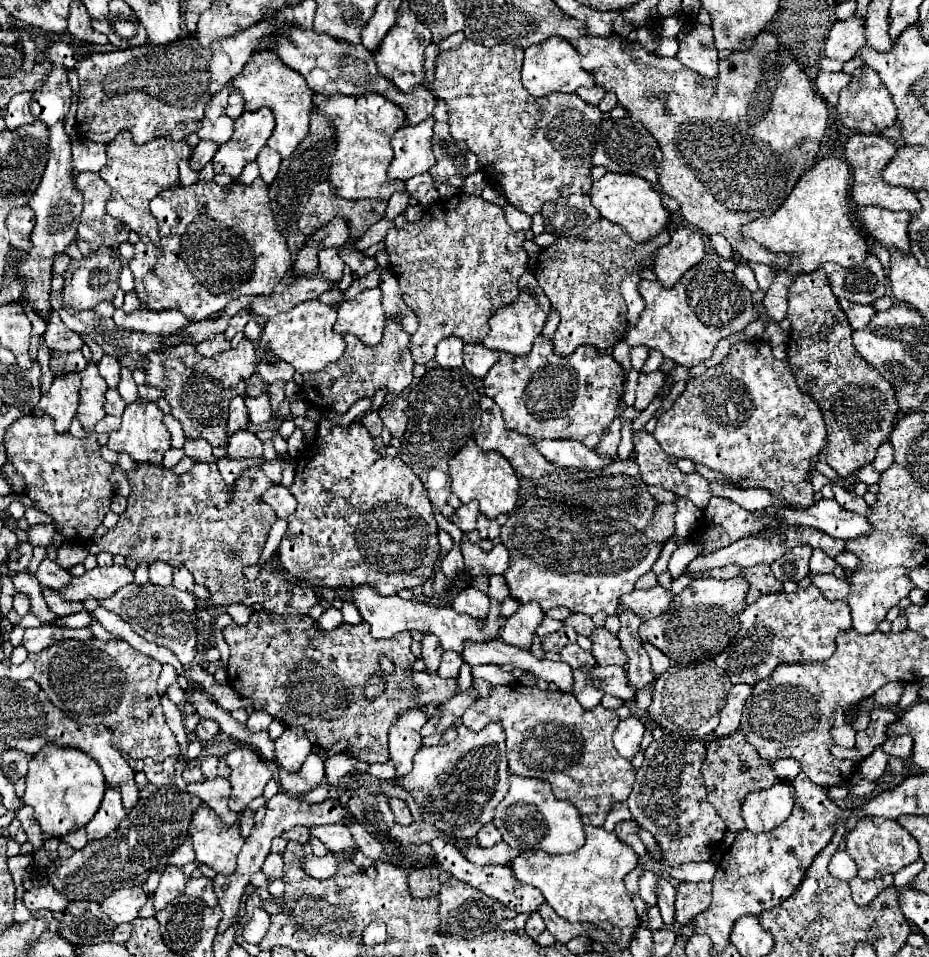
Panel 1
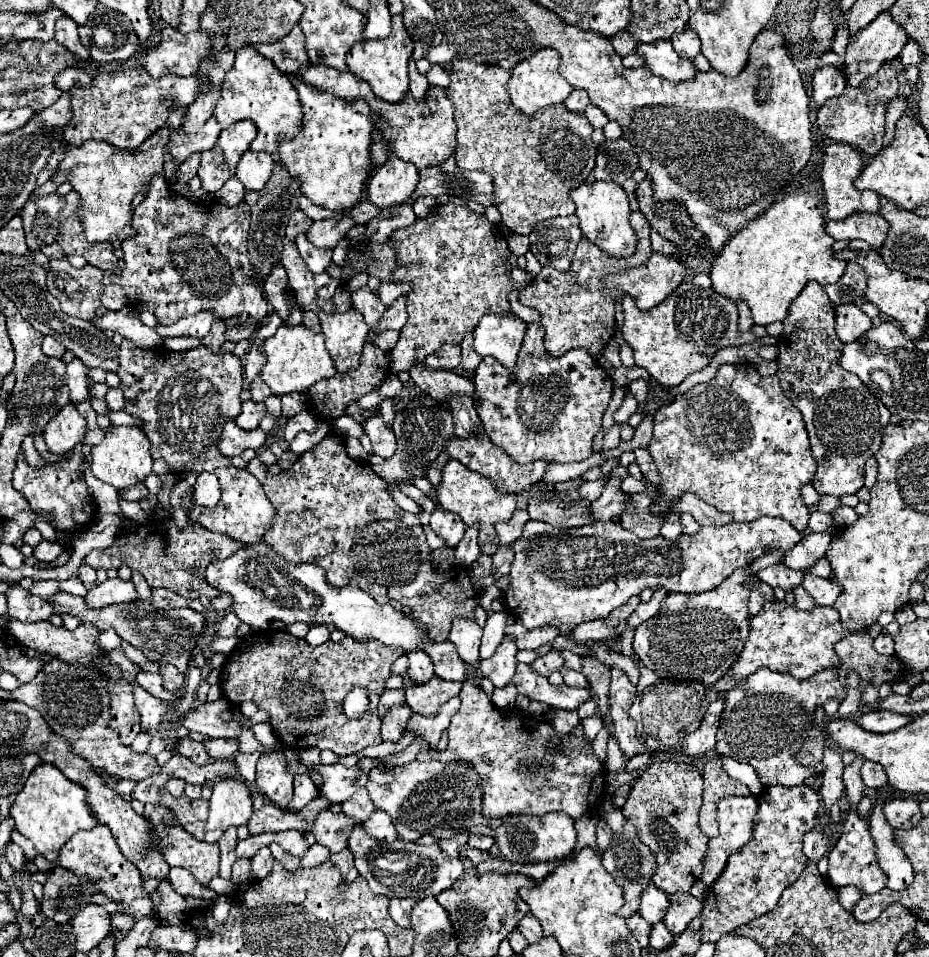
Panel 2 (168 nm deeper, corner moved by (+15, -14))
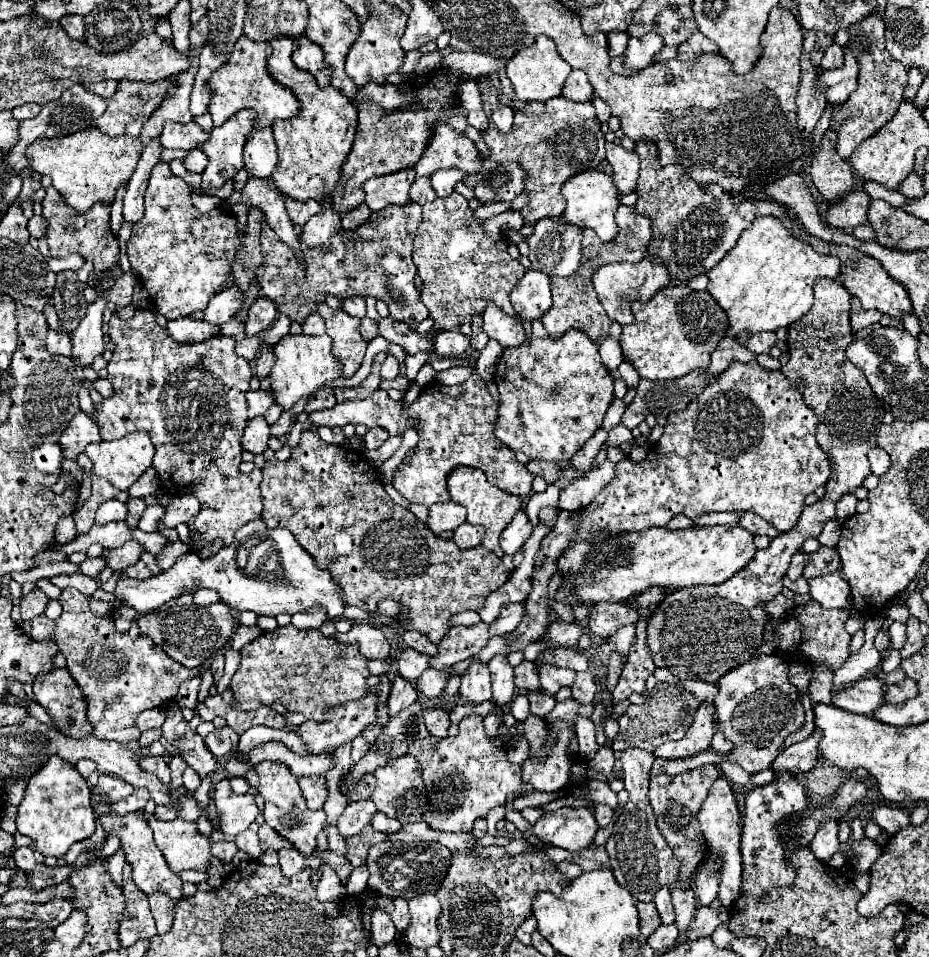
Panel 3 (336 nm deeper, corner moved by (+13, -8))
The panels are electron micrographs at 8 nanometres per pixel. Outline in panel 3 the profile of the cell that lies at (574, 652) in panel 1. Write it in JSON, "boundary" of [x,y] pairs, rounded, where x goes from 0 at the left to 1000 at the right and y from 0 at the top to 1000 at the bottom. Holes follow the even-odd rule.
{"boundary":[[[634,701],[621,703],[621,710],[615,716],[615,720],[617,720],[617,730],[628,732],[630,737],[632,735],[638,735],[638,728],[640,728],[640,720],[643,718],[640,718],[640,710],[638,710],[638,705]]]}

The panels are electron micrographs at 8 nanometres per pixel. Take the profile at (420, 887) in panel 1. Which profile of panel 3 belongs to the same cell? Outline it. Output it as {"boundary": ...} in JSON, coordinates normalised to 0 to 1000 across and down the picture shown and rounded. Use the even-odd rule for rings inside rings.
{"boundary":[[[425,937],[423,939],[425,944],[425,952],[423,952],[423,964],[429,973],[438,971],[440,969],[440,962],[442,962],[442,956],[440,956],[440,948],[438,948],[438,939],[436,937]]]}

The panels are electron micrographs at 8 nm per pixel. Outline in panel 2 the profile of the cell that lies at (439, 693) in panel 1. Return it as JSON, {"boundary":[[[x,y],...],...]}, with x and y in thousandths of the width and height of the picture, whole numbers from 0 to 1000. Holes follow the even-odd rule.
{"boundary":[[[432,720],[427,722],[412,722],[410,724],[410,730],[408,730],[408,737],[406,737],[406,747],[412,749],[414,743],[427,735],[436,735],[436,724]]]}

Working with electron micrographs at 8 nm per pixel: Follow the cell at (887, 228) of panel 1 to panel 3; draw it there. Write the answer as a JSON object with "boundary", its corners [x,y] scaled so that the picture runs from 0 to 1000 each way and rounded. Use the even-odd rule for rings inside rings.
{"boundary":[[[931,200],[914,202],[903,214],[895,214],[890,223],[890,233],[899,239],[912,239],[922,235],[935,235],[933,218],[938,206]]]}

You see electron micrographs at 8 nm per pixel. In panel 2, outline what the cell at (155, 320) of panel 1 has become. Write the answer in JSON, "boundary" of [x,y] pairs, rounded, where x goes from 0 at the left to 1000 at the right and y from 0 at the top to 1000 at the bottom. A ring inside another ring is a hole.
{"boundary":[[[214,327],[212,331],[201,331],[201,333],[195,333],[191,335],[188,340],[169,340],[169,348],[173,352],[199,352],[199,350],[206,350],[206,352],[221,352],[227,344],[227,340],[234,335],[234,329],[227,329],[227,327]]]}

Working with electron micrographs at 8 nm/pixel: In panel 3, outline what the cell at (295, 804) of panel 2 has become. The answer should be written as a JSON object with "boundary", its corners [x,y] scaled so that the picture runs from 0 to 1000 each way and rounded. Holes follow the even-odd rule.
{"boundary":[[[322,812],[322,822],[326,827],[326,833],[330,837],[333,845],[346,845],[352,833],[352,820],[350,812]]]}

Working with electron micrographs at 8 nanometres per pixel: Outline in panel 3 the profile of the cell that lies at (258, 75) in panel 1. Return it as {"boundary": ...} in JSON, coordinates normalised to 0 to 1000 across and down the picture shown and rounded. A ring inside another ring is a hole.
{"boundary":[[[262,37],[257,39],[247,64],[240,70],[236,70],[225,83],[229,95],[225,118],[231,131],[240,131],[240,126],[244,126],[244,122],[253,120],[257,114],[272,114],[277,118],[274,135],[285,135],[292,133],[296,124],[315,122],[324,116],[324,106],[320,103],[320,99],[290,78],[287,74],[290,57],[292,57],[290,45],[274,45]]]}

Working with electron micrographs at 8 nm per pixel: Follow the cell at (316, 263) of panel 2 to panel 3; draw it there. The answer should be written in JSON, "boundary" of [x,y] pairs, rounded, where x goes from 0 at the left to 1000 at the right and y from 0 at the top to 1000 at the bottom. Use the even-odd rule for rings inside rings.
{"boundary":[[[356,210],[352,212],[346,212],[346,220],[341,225],[337,225],[328,237],[326,237],[326,254],[333,256],[335,260],[341,260],[341,258],[348,258],[354,254],[354,250],[365,243],[367,235],[365,235],[365,225],[361,225],[358,220],[358,214]]]}

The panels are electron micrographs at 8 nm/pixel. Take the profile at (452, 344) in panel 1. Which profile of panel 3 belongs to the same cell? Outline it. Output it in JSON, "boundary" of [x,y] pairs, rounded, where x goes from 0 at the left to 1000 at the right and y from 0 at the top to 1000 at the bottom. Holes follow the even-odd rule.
{"boundary":[[[473,348],[468,350],[468,371],[470,373],[496,373],[505,363],[505,352],[498,348]]]}

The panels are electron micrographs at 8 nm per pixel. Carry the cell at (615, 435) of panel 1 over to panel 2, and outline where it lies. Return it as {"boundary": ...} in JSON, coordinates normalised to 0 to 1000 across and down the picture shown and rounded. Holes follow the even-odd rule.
{"boundary":[[[662,442],[662,444],[656,448],[656,455],[651,455],[649,467],[651,467],[651,469],[662,469],[662,467],[666,467],[666,463],[668,463],[668,446]]]}

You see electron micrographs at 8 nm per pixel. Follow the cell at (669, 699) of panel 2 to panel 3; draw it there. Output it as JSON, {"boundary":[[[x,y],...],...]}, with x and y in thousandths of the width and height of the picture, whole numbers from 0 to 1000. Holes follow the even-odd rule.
{"boundary":[[[707,714],[707,718],[694,728],[690,737],[677,737],[675,745],[666,751],[666,768],[660,772],[660,785],[671,785],[673,781],[688,781],[694,785],[705,785],[720,772],[733,772],[740,768],[740,760],[752,739],[752,732],[740,720],[724,714]]]}

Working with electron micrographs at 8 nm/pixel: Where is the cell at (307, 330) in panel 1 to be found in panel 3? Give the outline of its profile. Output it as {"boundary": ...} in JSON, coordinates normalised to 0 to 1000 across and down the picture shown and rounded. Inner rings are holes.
{"boundary":[[[309,348],[298,361],[296,361],[296,383],[290,392],[292,396],[292,406],[296,411],[296,419],[305,425],[305,427],[313,427],[324,415],[341,409],[348,400],[363,396],[367,392],[367,381],[365,377],[358,373],[356,369],[356,352],[354,350],[346,350],[346,352],[337,352],[337,350],[313,350]]]}

